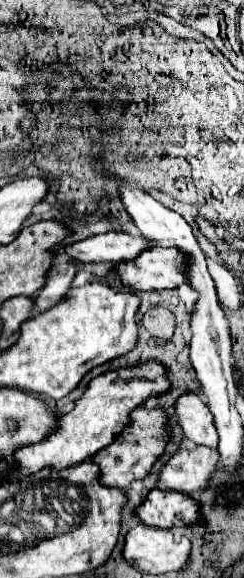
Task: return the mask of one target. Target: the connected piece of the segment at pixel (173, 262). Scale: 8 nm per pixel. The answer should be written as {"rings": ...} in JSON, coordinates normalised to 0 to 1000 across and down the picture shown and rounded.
{"rings":[[[631,427],[582,434],[549,452],[508,452],[467,458],[467,476],[492,490],[541,503],[631,503],[705,500],[754,490],[754,472],[738,469],[754,455],[730,431]]]}

